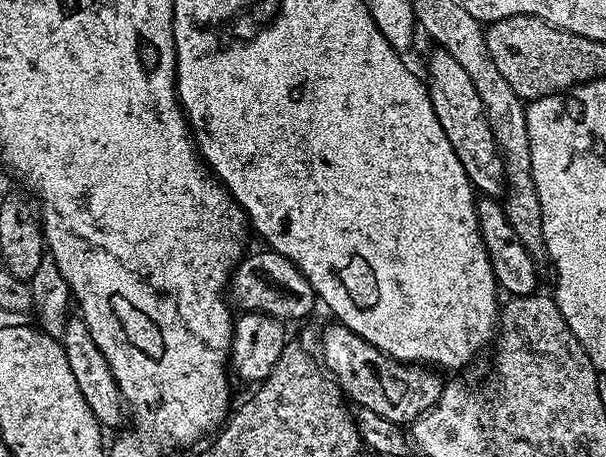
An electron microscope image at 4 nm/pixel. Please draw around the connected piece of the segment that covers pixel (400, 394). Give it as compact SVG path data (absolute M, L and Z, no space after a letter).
M332 321L329 324L320 335L319 358L323 370L336 380L337 387L357 408L365 407L394 424L411 425L440 402L445 384L440 383L435 370L424 365L400 363L383 355L377 347L370 345L370 341L340 323Z

